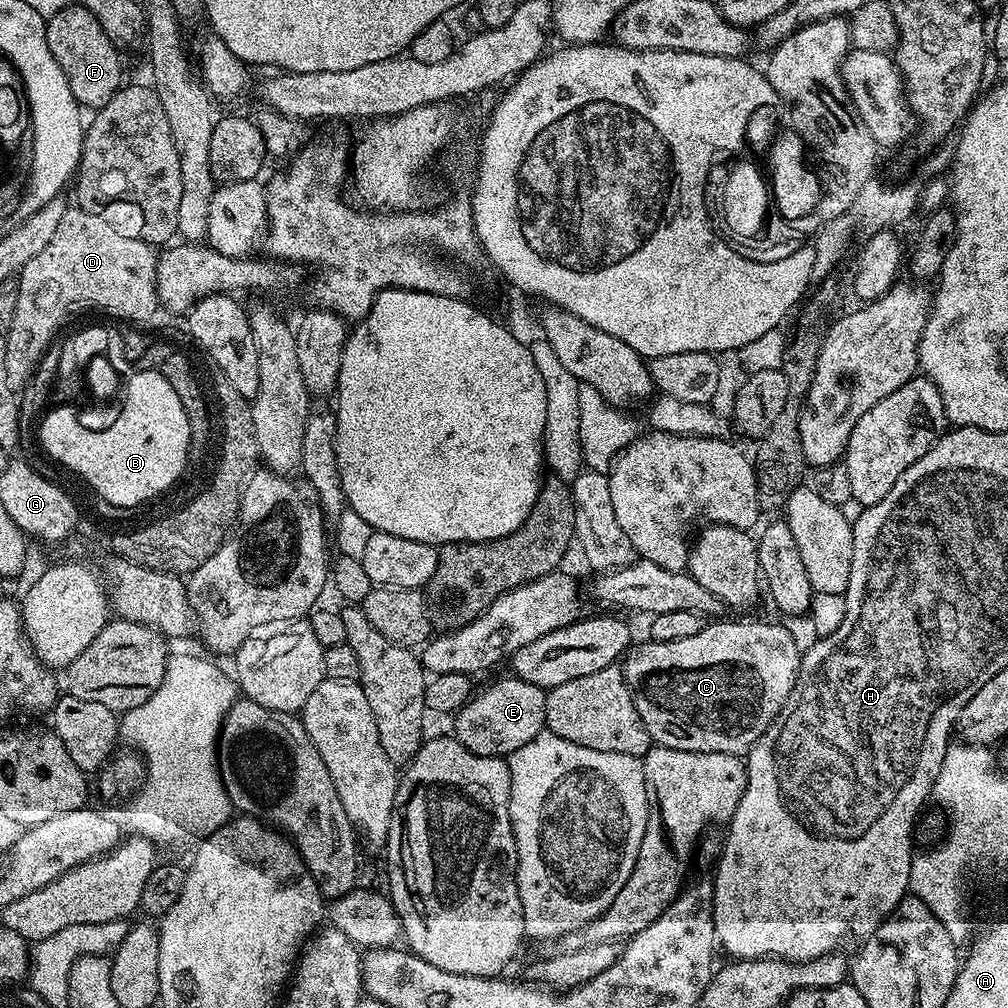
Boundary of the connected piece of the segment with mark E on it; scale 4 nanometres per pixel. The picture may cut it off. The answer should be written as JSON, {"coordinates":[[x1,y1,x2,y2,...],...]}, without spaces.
{"coordinates":[[511,674,505,680,496,680,485,692,480,691,460,708,455,715,453,733,471,753,507,758,518,746,534,742,546,728,545,689,534,682,522,682]]}

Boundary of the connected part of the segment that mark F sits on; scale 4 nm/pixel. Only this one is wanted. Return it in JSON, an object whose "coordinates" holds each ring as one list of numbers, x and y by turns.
{"coordinates":[[73,2,69,8,58,10,53,16,47,17,46,42,50,42,50,54,54,54,58,66,62,66,62,74,66,74,74,98,85,109,95,110,106,106,106,102,110,102,110,98,114,98,114,94,122,87,123,80,120,79,124,76,124,68,120,65,121,49,108,37,106,30,98,26,98,18,94,18,94,14,90,14,90,10,86,10,79,2]]}

